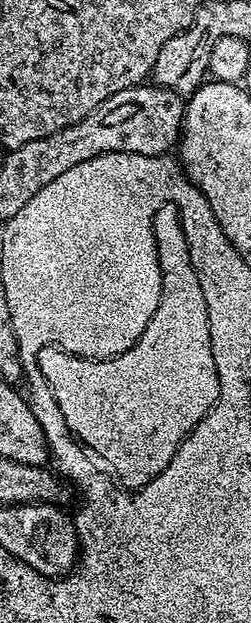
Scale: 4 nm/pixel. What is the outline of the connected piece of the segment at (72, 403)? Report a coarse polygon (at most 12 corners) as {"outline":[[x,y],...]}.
{"outline":[[174,203],[162,288],[110,359],[40,349],[83,447],[154,482],[220,389],[208,301]]}

